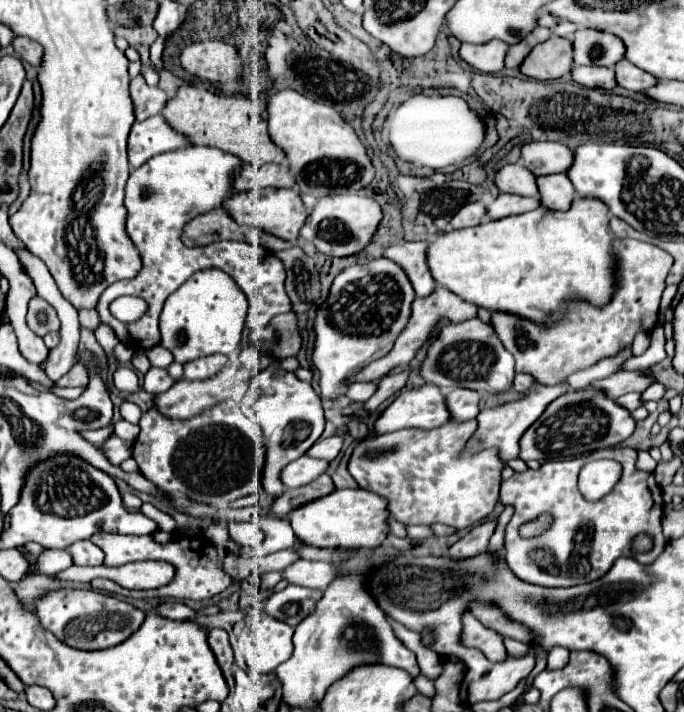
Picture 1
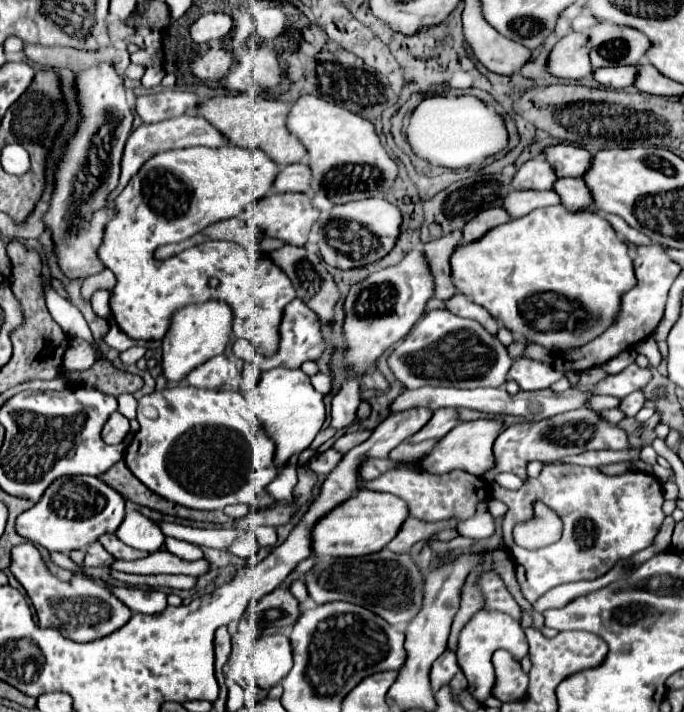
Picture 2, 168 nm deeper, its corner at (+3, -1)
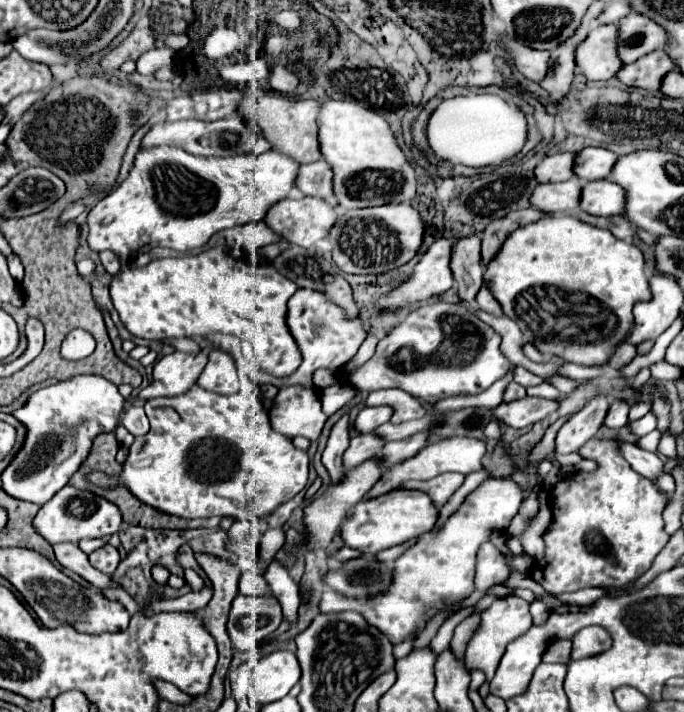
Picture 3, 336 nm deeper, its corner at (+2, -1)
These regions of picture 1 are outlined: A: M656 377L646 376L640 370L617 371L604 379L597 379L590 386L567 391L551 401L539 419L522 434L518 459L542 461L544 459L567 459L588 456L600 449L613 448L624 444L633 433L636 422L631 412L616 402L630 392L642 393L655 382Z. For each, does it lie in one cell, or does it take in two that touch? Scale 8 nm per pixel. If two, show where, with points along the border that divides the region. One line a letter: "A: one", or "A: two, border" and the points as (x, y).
A: two, border (589, 387), (595, 388), (607, 397), (615, 400)

